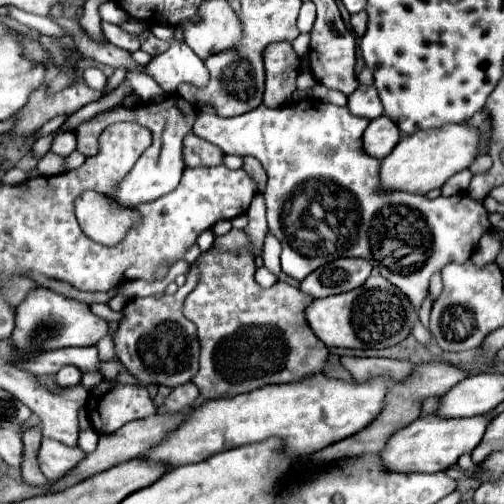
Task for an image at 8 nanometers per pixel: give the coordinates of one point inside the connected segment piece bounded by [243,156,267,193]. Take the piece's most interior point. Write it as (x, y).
(252, 166)

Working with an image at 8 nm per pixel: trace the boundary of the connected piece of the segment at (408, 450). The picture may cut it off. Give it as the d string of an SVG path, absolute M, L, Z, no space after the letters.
M433 415L419 417L409 427L397 431L389 437L389 443L379 451L381 465L385 471L397 473L437 473L455 465L459 455L465 451L473 451L481 441L489 419L483 415L467 417L467 419L435 419Z

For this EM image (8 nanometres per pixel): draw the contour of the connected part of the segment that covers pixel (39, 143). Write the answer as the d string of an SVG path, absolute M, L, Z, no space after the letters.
M45 135L45 137L41 137L41 139L37 139L35 143L33 143L33 157L37 157L37 159L41 159L47 151L49 151L49 145L51 145L51 139L53 139L53 135Z

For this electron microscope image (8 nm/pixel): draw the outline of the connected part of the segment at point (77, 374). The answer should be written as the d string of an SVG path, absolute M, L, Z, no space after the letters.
M63 367L57 375L55 375L57 383L61 383L61 387L69 387L69 385L77 385L81 381L81 371L77 371L77 367Z

